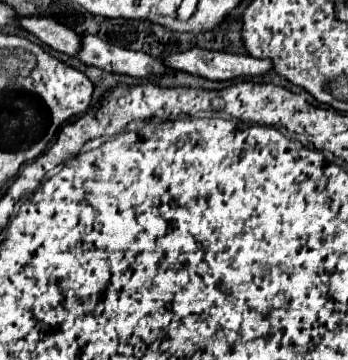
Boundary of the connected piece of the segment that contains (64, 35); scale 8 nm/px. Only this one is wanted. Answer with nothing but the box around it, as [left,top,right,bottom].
[22,16,82,56]

